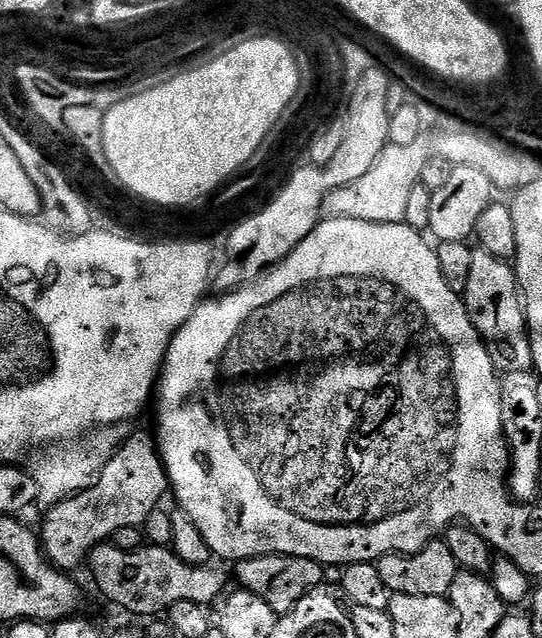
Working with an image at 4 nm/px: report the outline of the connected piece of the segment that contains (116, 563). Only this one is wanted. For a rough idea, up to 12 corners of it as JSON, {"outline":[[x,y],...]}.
{"outline":[[170,547],[91,550],[99,591],[135,615],[210,605],[223,575]]}

